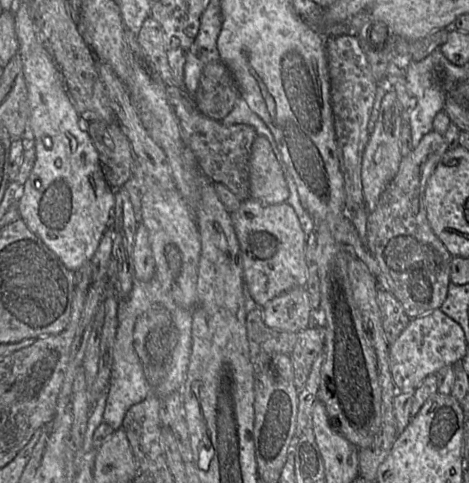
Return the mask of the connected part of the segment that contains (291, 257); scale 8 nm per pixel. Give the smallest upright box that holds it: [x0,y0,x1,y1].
[231,198,307,307]

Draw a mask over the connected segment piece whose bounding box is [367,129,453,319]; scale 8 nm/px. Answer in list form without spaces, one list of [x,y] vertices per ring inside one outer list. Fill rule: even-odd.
[[[433,129],[426,133],[418,145],[402,157],[397,173],[367,218],[367,245],[379,266],[379,274],[376,276],[378,286],[392,293],[400,301],[410,319],[440,308],[448,293],[453,256],[431,229],[424,202],[427,181],[447,150],[448,146],[442,134]]]

